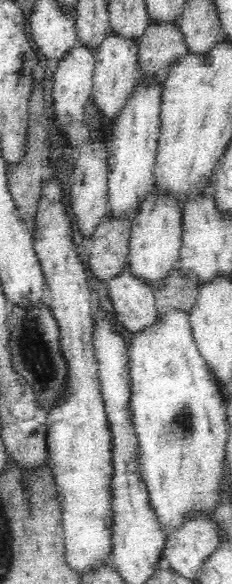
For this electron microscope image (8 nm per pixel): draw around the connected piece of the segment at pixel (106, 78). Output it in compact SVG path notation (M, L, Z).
M109 30L104 40L95 52L95 70L93 74L94 101L102 111L102 117L108 127L113 118L119 113L120 107L125 103L129 90L137 80L137 67L139 66L139 41L134 37L126 37L124 33Z

